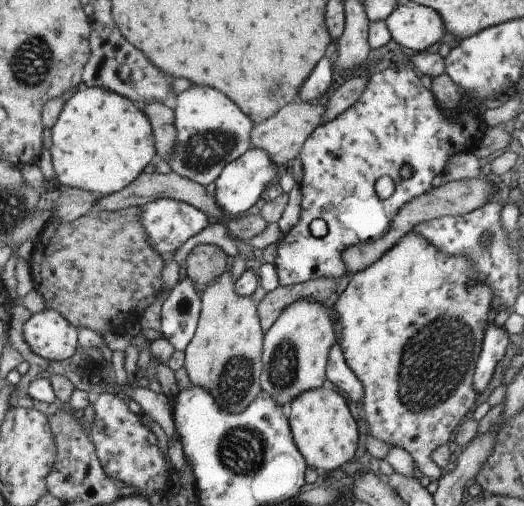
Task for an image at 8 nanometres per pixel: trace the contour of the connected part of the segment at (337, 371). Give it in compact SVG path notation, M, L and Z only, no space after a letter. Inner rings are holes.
M335 343L331 346L327 356L325 380L328 380L334 388L342 390L350 400L362 404L363 388L360 381L353 375L353 372L348 366L346 366L341 348Z

